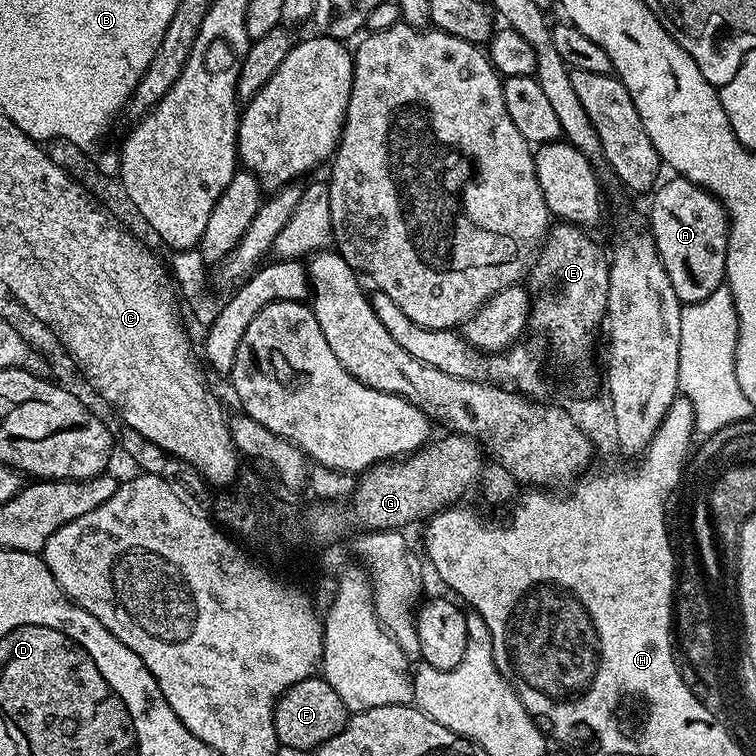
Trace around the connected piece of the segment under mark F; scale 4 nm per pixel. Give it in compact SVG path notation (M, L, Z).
M313 674L281 694L274 710L274 730L278 742L285 749L311 753L319 744L341 732L348 725L349 715L348 707L344 705L342 698L338 698L338 690L334 690L330 682Z

